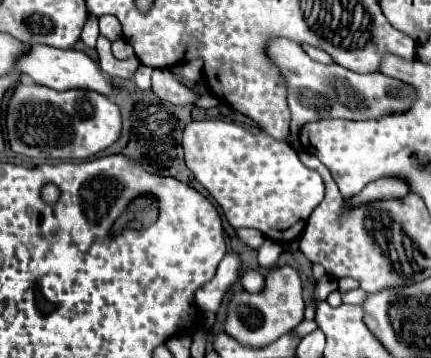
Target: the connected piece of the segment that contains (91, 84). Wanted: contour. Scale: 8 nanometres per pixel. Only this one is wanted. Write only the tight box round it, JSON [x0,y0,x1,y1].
[16,44,116,96]

